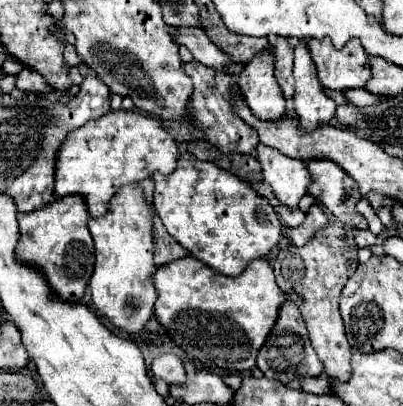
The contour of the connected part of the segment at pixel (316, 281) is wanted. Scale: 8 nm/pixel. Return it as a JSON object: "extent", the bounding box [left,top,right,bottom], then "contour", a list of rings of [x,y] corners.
{"extent":[272,223,358,381],"contour":[[[328,223],[328,227],[324,227],[316,239],[312,239],[312,243],[306,243],[304,247],[290,245],[280,249],[272,261],[278,287],[298,305],[308,329],[310,343],[324,365],[324,373],[336,381],[348,381],[352,375],[352,349],[346,341],[344,323],[338,311],[338,299],[346,281],[358,267],[356,251],[358,247],[354,241],[354,229],[342,223]]]}

